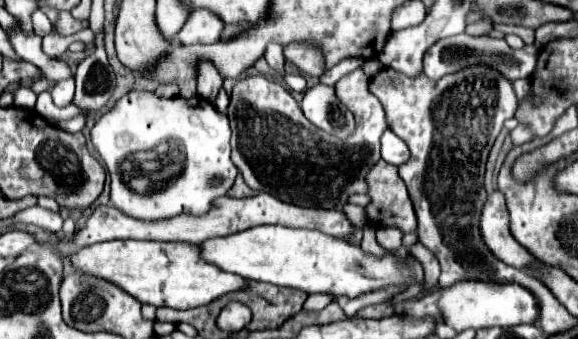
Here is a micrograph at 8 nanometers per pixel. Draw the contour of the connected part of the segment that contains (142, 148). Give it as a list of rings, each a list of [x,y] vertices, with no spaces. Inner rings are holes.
[[[129,91],[113,109],[101,115],[91,129],[91,143],[111,173],[111,205],[145,221],[169,219],[179,213],[207,213],[211,203],[229,191],[239,173],[231,161],[229,137],[229,119],[225,113],[219,113],[213,103],[199,95],[191,99],[165,99],[157,97],[153,91]]]

